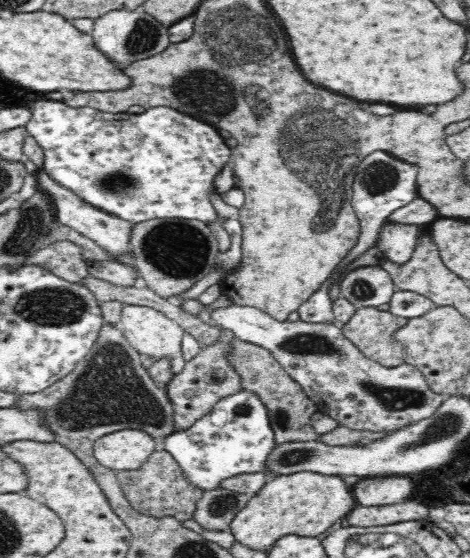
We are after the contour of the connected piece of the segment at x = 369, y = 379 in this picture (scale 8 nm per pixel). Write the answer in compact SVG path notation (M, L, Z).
M234 304L214 311L211 320L217 326L232 331L236 339L270 352L325 415L353 431L391 433L432 416L447 398L447 395L436 394L424 375L411 364L405 362L388 368L368 360L345 337L341 326L333 322L279 321L258 308Z

